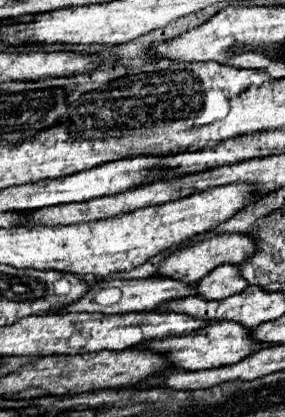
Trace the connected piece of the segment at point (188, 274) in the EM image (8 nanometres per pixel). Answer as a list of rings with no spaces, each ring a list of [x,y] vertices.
[[[218,234],[214,238],[208,238],[208,240],[198,242],[194,246],[182,248],[180,252],[174,252],[172,256],[168,256],[160,264],[158,274],[162,274],[162,276],[176,276],[176,280],[184,280],[186,284],[194,284],[194,282],[200,282],[216,266],[226,264],[226,262],[240,264],[248,256],[252,256],[254,252],[256,252],[256,240],[250,234]]]

